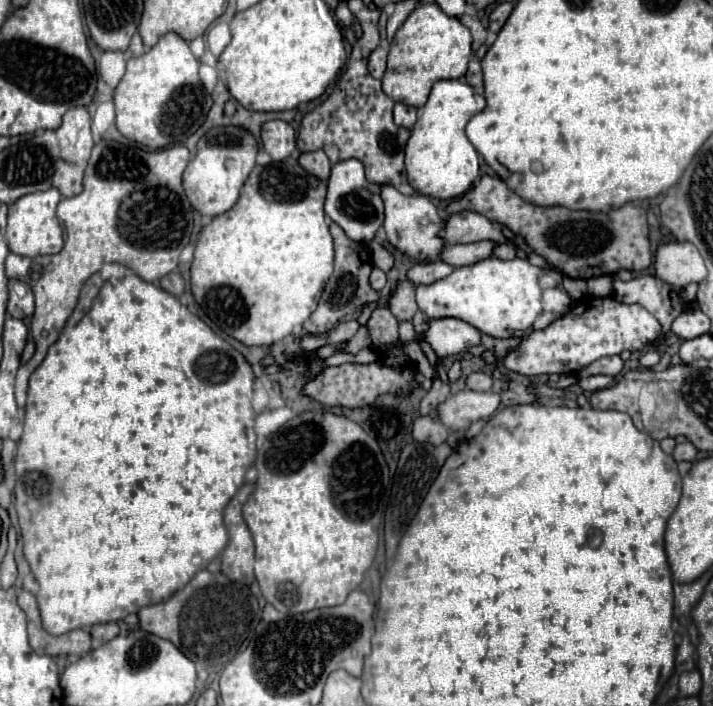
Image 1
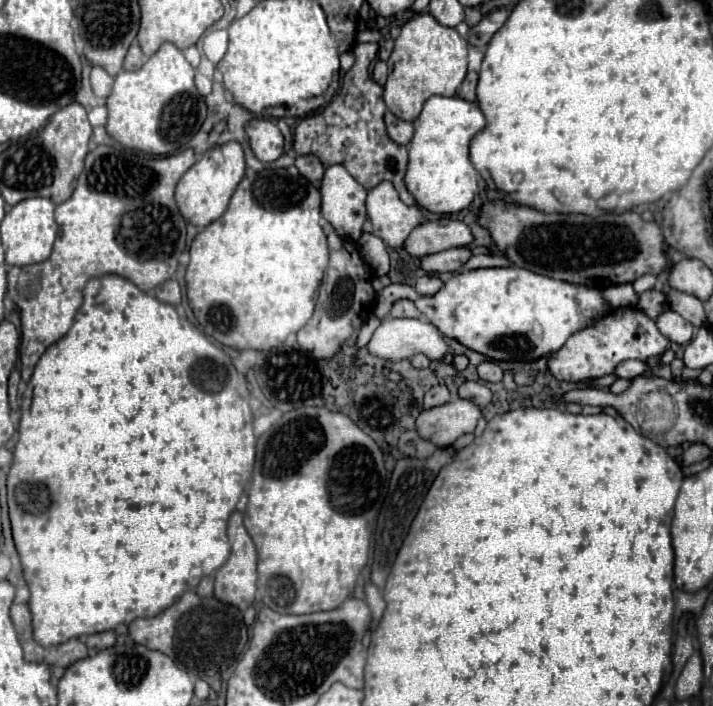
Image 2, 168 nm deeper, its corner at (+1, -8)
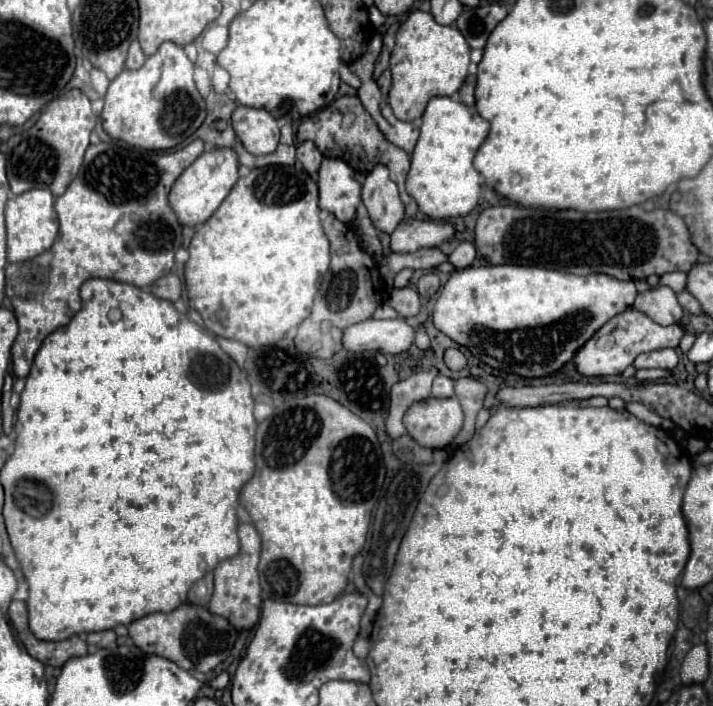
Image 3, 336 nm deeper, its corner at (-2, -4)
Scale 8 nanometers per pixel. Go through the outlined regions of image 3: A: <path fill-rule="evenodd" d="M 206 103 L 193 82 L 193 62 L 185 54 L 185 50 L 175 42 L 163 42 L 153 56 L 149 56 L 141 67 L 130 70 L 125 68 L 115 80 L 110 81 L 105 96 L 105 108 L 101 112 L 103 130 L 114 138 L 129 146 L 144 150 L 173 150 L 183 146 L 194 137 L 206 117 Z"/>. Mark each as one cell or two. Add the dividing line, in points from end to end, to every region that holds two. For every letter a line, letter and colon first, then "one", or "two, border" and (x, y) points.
A: one

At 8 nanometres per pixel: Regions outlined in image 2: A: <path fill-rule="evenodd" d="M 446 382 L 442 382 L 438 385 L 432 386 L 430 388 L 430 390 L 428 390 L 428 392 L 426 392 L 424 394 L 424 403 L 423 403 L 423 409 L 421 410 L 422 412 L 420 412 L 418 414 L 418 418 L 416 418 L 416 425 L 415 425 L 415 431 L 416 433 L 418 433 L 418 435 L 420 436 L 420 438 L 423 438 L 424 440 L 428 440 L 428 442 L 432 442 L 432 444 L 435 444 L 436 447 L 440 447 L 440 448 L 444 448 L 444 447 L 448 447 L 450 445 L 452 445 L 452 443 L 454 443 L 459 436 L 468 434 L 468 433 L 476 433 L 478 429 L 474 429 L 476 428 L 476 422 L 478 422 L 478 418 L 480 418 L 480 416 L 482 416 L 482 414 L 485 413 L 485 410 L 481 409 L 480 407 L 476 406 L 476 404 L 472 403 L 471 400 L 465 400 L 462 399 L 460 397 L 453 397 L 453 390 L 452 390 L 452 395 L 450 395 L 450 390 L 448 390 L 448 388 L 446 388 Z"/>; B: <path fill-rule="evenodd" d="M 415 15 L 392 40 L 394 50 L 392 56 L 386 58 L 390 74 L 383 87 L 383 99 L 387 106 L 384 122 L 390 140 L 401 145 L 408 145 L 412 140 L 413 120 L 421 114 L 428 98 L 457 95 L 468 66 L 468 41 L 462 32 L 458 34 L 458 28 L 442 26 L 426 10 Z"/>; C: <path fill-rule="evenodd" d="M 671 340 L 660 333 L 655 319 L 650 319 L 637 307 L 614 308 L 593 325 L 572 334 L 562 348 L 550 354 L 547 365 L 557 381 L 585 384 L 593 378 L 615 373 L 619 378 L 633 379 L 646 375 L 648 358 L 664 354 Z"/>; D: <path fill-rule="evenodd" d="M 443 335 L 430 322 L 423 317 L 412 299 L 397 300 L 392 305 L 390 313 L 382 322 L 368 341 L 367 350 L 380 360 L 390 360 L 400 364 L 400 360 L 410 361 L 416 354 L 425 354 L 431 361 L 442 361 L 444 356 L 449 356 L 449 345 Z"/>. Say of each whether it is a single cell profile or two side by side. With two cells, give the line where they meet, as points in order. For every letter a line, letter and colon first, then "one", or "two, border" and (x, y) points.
A: two, border (452, 396), (440, 405), (423, 409)
B: two, border (387, 111), (391, 111), (400, 119), (412, 122)
C: two, border (644, 361), (642, 359), (625, 359), (614, 369), (615, 372)
D: two, border (389, 316), (406, 317), (422, 317)

